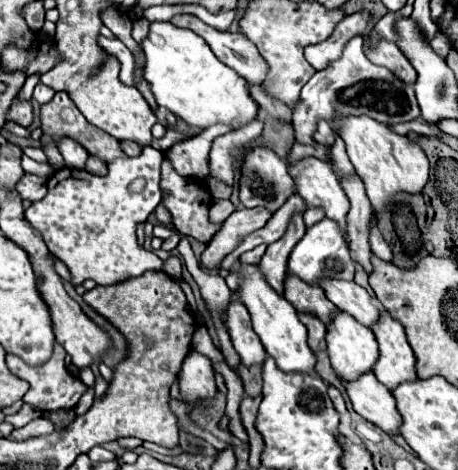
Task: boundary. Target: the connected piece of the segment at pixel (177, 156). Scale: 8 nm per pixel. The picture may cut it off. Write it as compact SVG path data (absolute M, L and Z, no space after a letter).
M211 126L207 130L203 130L199 136L187 140L187 142L179 142L175 144L171 150L165 152L165 156L171 158L171 164L177 168L179 174L183 174L185 178L199 178L205 180L209 176L209 152L211 152L211 142L223 134L229 134L233 130L229 130L227 126Z

